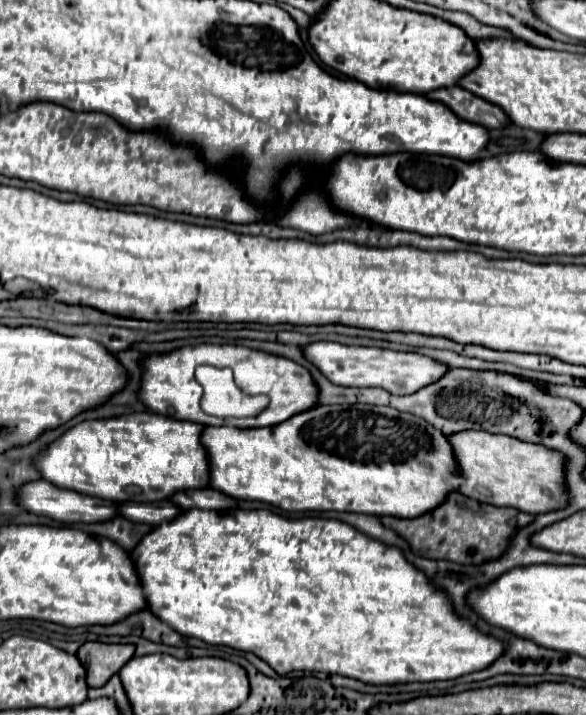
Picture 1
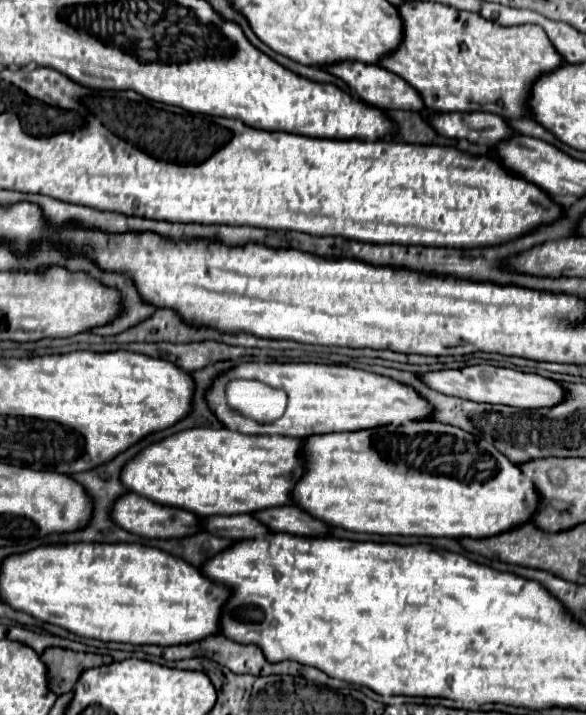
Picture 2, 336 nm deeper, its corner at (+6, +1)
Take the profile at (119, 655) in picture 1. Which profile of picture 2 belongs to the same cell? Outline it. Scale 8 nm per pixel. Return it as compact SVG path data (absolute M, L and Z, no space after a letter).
M46 648L40 654L40 660L48 668L48 688L56 696L70 692L80 676L80 672L112 662L110 656L72 652L72 650L64 650L64 648Z

